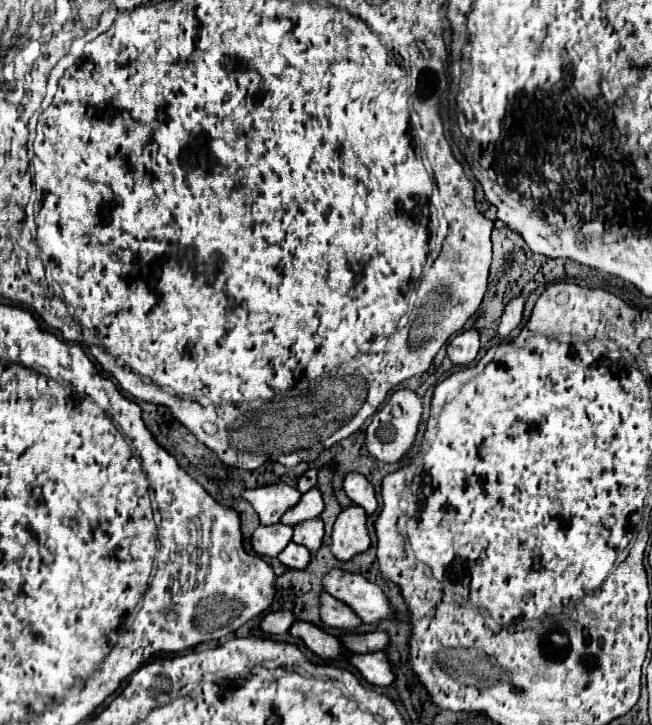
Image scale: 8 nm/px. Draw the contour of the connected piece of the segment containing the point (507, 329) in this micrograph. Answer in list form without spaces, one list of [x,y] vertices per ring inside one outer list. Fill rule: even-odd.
[[[514,297],[506,303],[504,313],[500,317],[500,325],[498,325],[498,335],[506,337],[510,335],[522,321],[522,309],[524,309],[524,299],[522,297]]]

